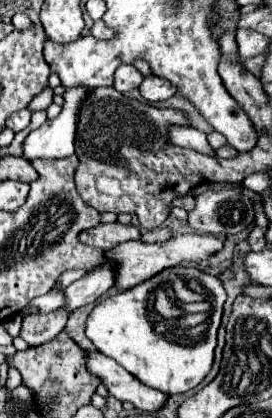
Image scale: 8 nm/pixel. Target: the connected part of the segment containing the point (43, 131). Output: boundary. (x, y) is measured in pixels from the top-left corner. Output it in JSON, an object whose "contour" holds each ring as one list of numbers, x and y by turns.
{"contour":[[73,86,67,88,63,98,63,110,57,118,47,120,41,128,31,132,23,146,23,158,65,158,75,154,75,134,79,124,79,112,91,88]]}

